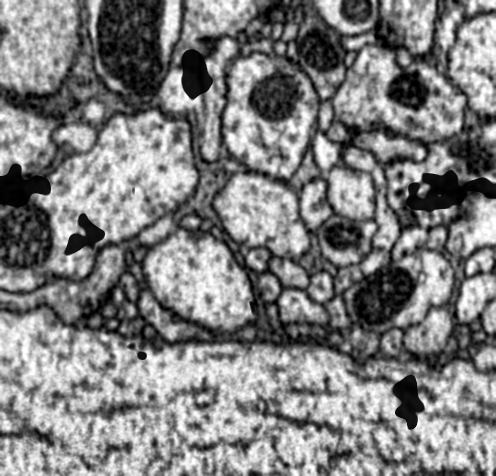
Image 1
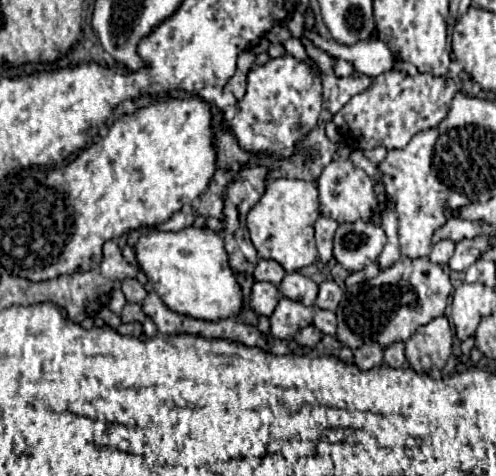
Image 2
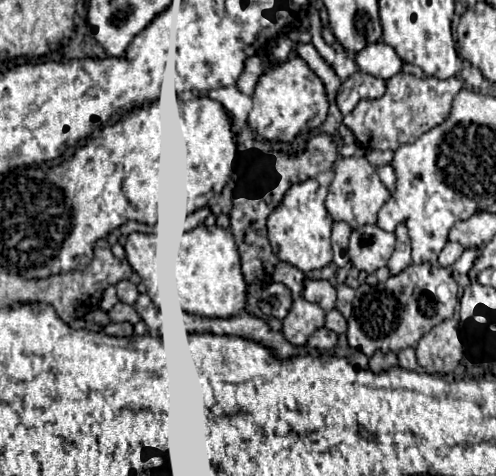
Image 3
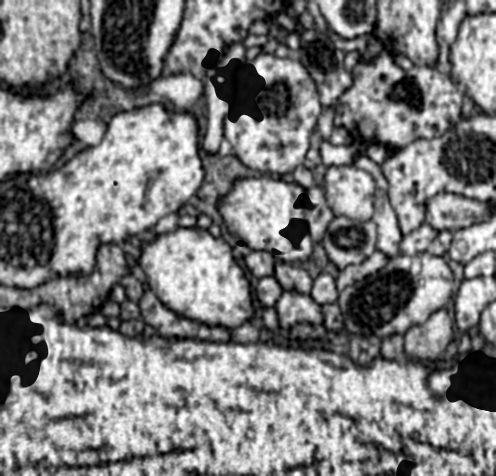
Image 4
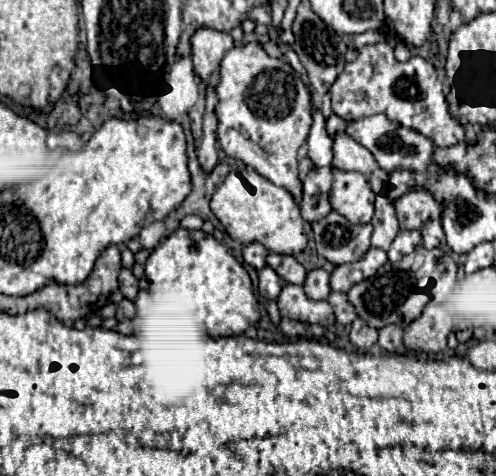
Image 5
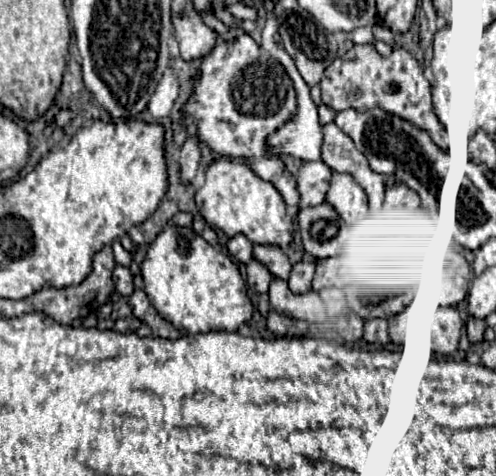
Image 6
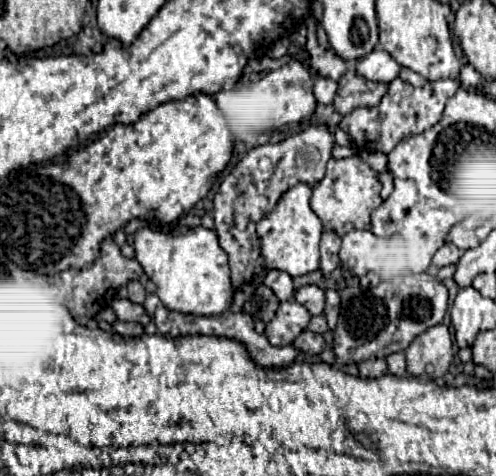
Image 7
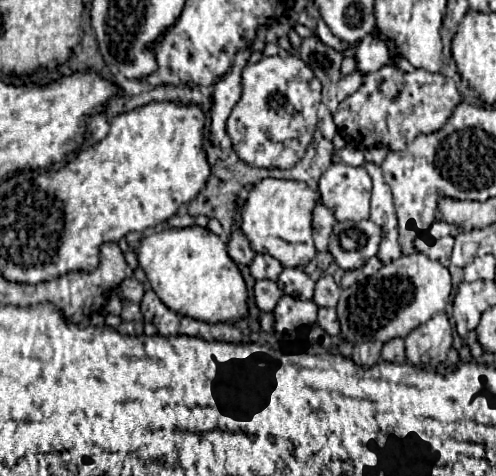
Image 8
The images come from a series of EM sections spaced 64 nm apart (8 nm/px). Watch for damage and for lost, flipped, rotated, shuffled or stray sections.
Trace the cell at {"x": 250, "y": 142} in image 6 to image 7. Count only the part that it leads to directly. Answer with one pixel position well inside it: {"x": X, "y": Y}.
{"x": 286, "y": 95}

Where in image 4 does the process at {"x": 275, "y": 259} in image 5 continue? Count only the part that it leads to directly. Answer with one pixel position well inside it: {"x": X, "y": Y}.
{"x": 292, "y": 278}

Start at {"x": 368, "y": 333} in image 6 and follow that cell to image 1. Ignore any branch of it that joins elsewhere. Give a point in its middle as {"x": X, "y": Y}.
{"x": 392, "y": 343}

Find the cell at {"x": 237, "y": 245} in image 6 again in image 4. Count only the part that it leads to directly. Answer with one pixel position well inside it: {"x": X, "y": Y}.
{"x": 261, "y": 264}

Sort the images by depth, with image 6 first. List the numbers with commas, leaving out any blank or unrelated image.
6, 5, 1, 4, 8, 2, 3, 7

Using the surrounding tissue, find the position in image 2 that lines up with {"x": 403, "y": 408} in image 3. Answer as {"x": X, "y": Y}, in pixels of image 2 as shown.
{"x": 390, "y": 409}

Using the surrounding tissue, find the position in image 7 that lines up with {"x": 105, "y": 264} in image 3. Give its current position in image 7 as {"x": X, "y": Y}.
{"x": 114, "y": 263}

